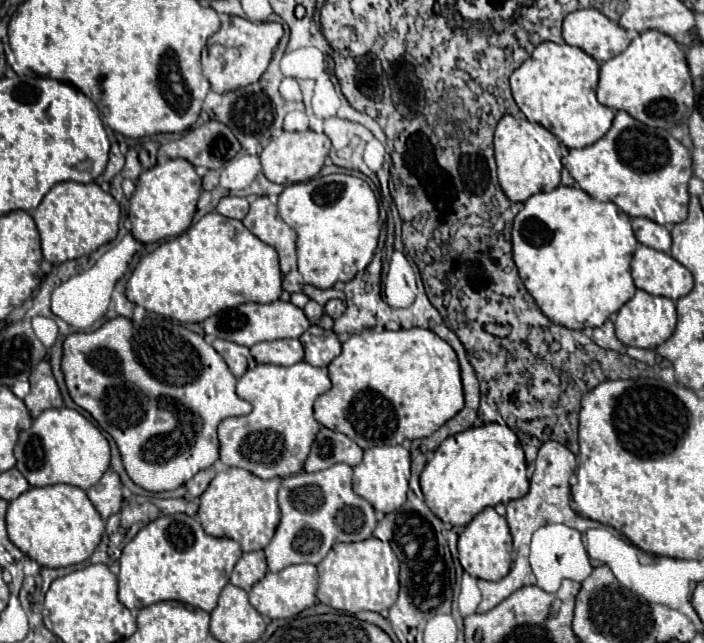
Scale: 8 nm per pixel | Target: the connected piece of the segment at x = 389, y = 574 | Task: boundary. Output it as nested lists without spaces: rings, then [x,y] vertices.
[[[366,538],[362,542],[352,542],[352,544],[334,544],[328,556],[318,564],[320,586],[316,598],[338,612],[348,612],[348,614],[360,610],[384,612],[398,598],[399,569],[399,560],[396,560],[396,554],[392,552],[390,544],[378,538]]]

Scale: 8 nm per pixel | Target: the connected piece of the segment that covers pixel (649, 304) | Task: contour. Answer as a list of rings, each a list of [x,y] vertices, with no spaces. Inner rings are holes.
[[[636,290],[634,298],[618,310],[614,326],[616,326],[618,340],[624,342],[626,346],[654,350],[656,346],[660,346],[664,340],[668,340],[672,336],[672,332],[676,328],[676,306],[668,298],[660,298],[660,296],[652,296],[644,290]]]

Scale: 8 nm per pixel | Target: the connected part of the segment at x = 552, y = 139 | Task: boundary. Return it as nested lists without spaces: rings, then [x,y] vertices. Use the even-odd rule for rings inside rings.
[[[504,116],[494,132],[494,152],[500,186],[512,202],[526,202],[530,196],[550,192],[560,184],[562,146],[558,138],[540,124],[532,124],[526,118]]]

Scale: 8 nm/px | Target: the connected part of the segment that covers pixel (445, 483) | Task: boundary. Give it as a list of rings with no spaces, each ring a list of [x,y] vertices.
[[[484,424],[448,436],[420,474],[426,506],[452,528],[464,528],[488,506],[508,504],[528,494],[528,476],[518,436],[502,424]]]

